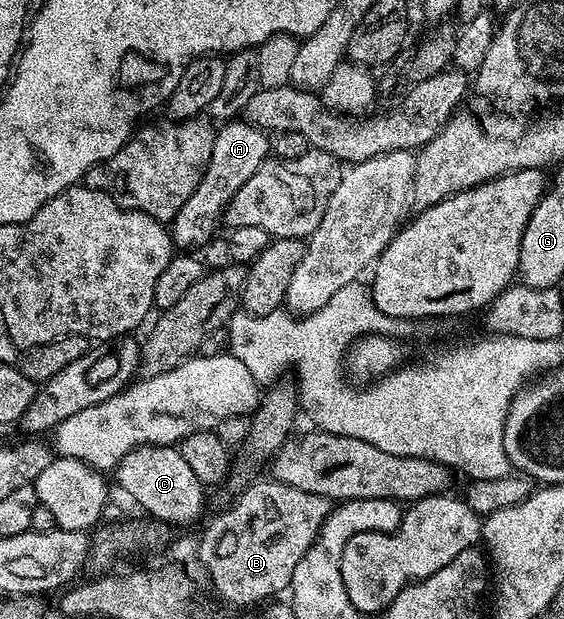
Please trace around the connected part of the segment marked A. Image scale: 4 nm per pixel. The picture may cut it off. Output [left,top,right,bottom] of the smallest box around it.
[169,118,271,250]

